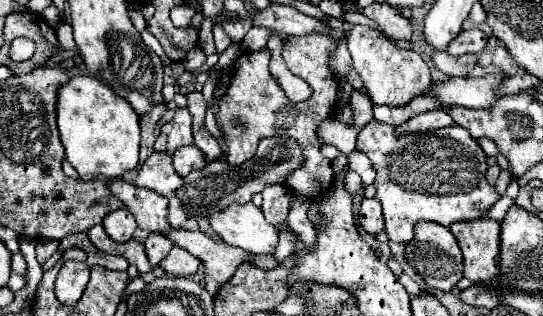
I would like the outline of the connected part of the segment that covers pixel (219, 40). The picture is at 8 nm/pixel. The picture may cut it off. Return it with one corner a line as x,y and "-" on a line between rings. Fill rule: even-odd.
219,24
213,26
213,34
215,34
215,48
217,48
217,54
223,54
229,46
231,46
231,38
223,32
223,28

